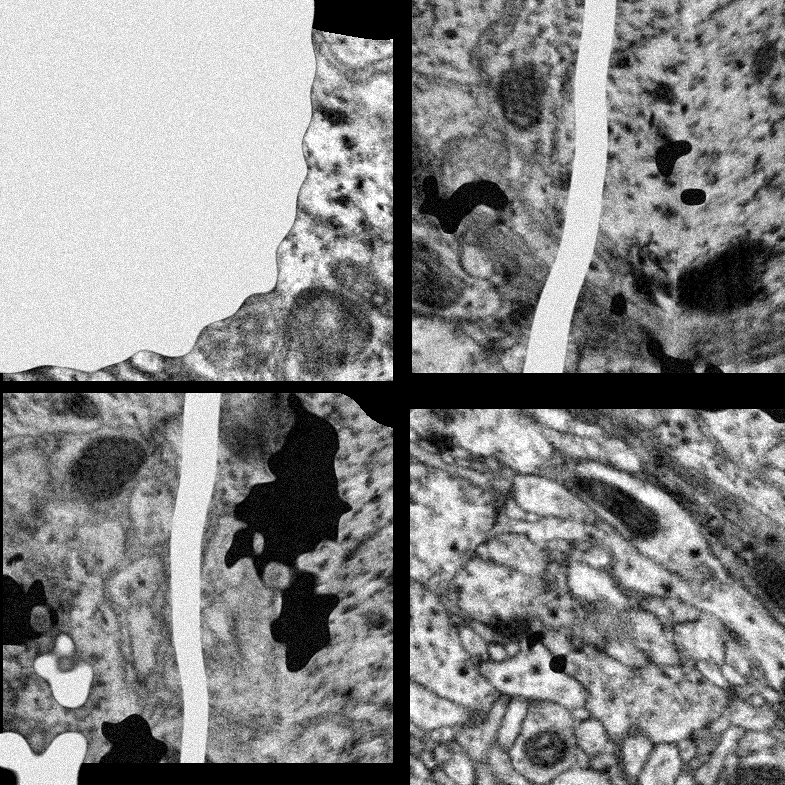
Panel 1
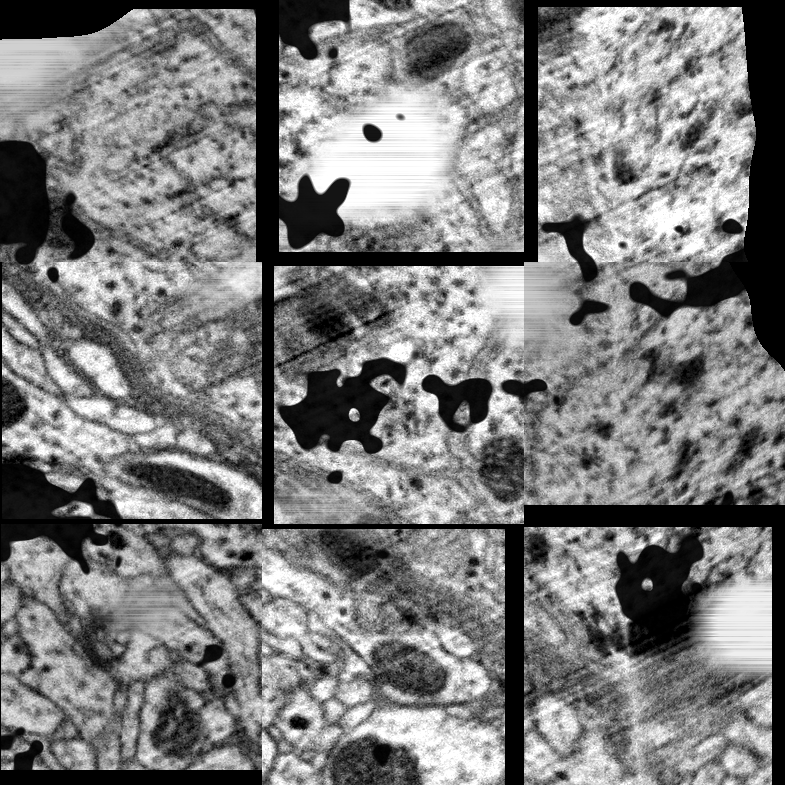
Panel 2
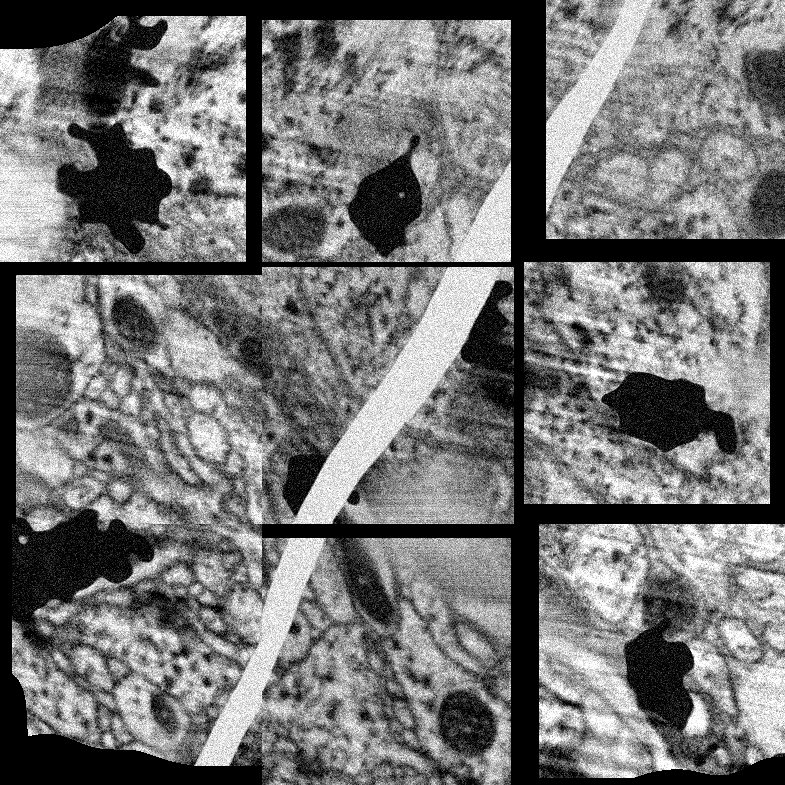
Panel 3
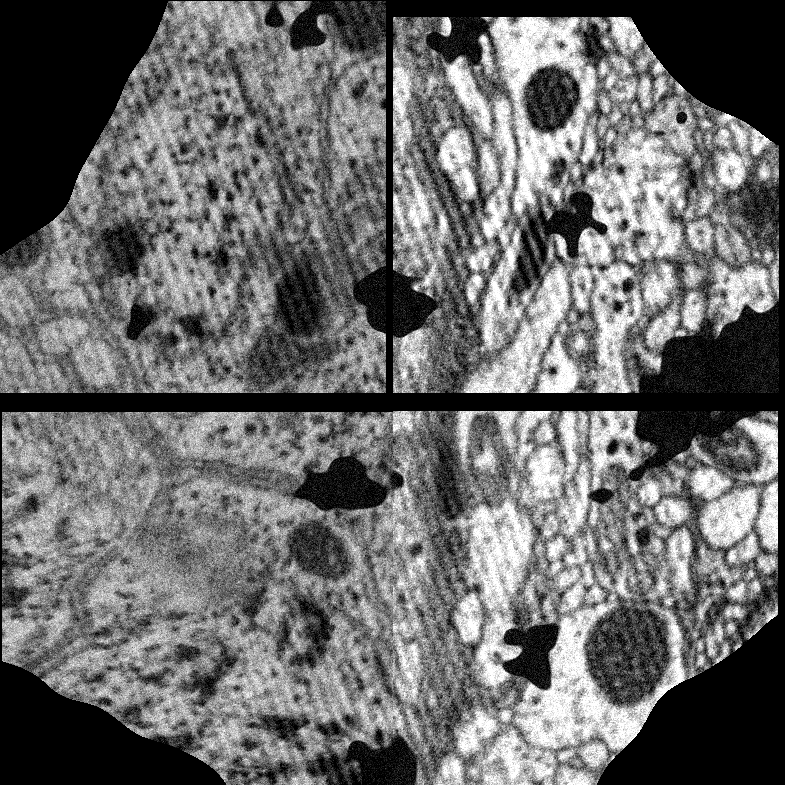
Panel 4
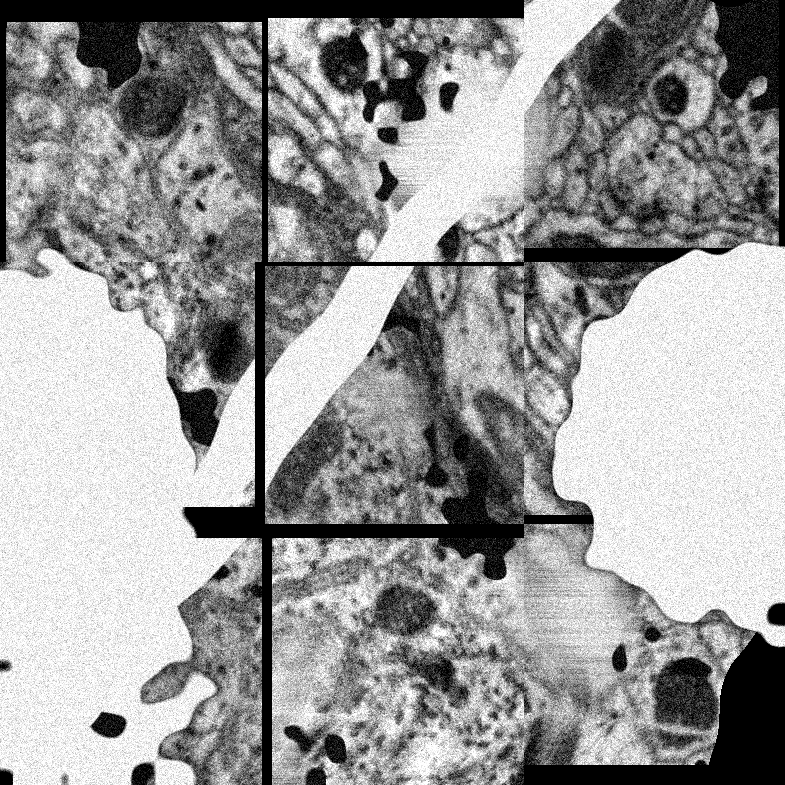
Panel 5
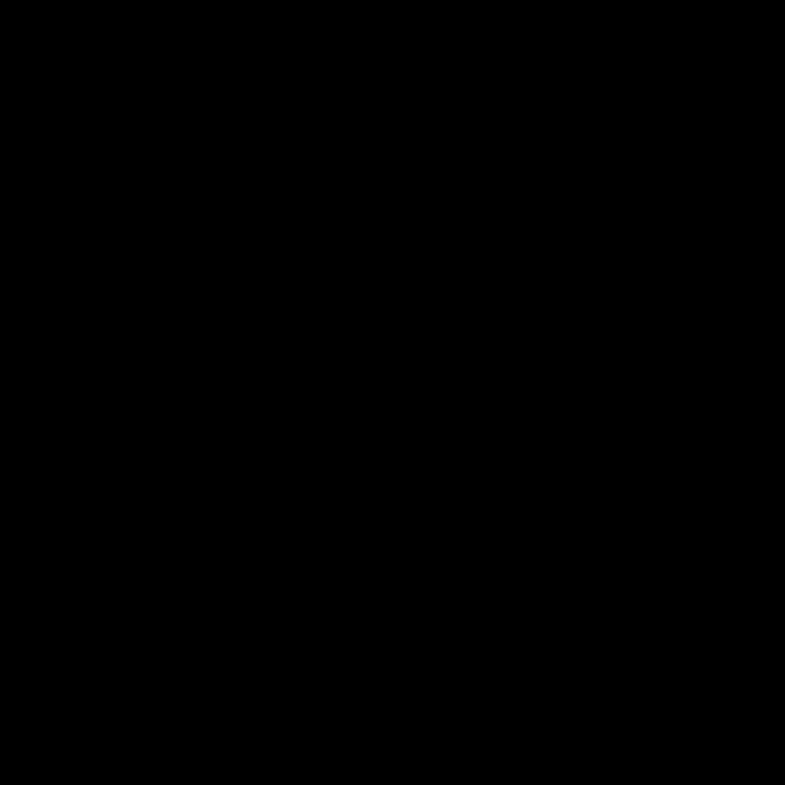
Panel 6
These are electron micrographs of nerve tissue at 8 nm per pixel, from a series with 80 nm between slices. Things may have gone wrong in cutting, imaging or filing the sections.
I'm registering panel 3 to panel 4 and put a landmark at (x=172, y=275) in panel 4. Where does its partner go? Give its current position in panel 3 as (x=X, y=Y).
(x=612, y=293)

